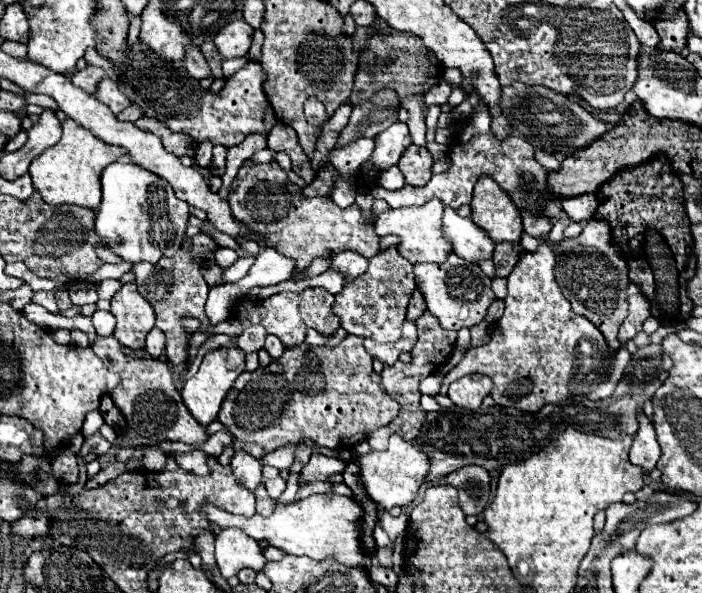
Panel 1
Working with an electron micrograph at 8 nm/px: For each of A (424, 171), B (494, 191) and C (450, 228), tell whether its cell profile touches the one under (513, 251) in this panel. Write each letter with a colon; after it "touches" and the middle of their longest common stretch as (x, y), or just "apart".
A: apart
B: touches (508, 241)
C: touches (494, 250)

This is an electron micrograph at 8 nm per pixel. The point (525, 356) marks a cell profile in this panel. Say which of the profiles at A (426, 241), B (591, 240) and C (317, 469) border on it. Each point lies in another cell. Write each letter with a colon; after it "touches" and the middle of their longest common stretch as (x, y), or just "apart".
A: apart
B: touches (574, 311)
C: apart

